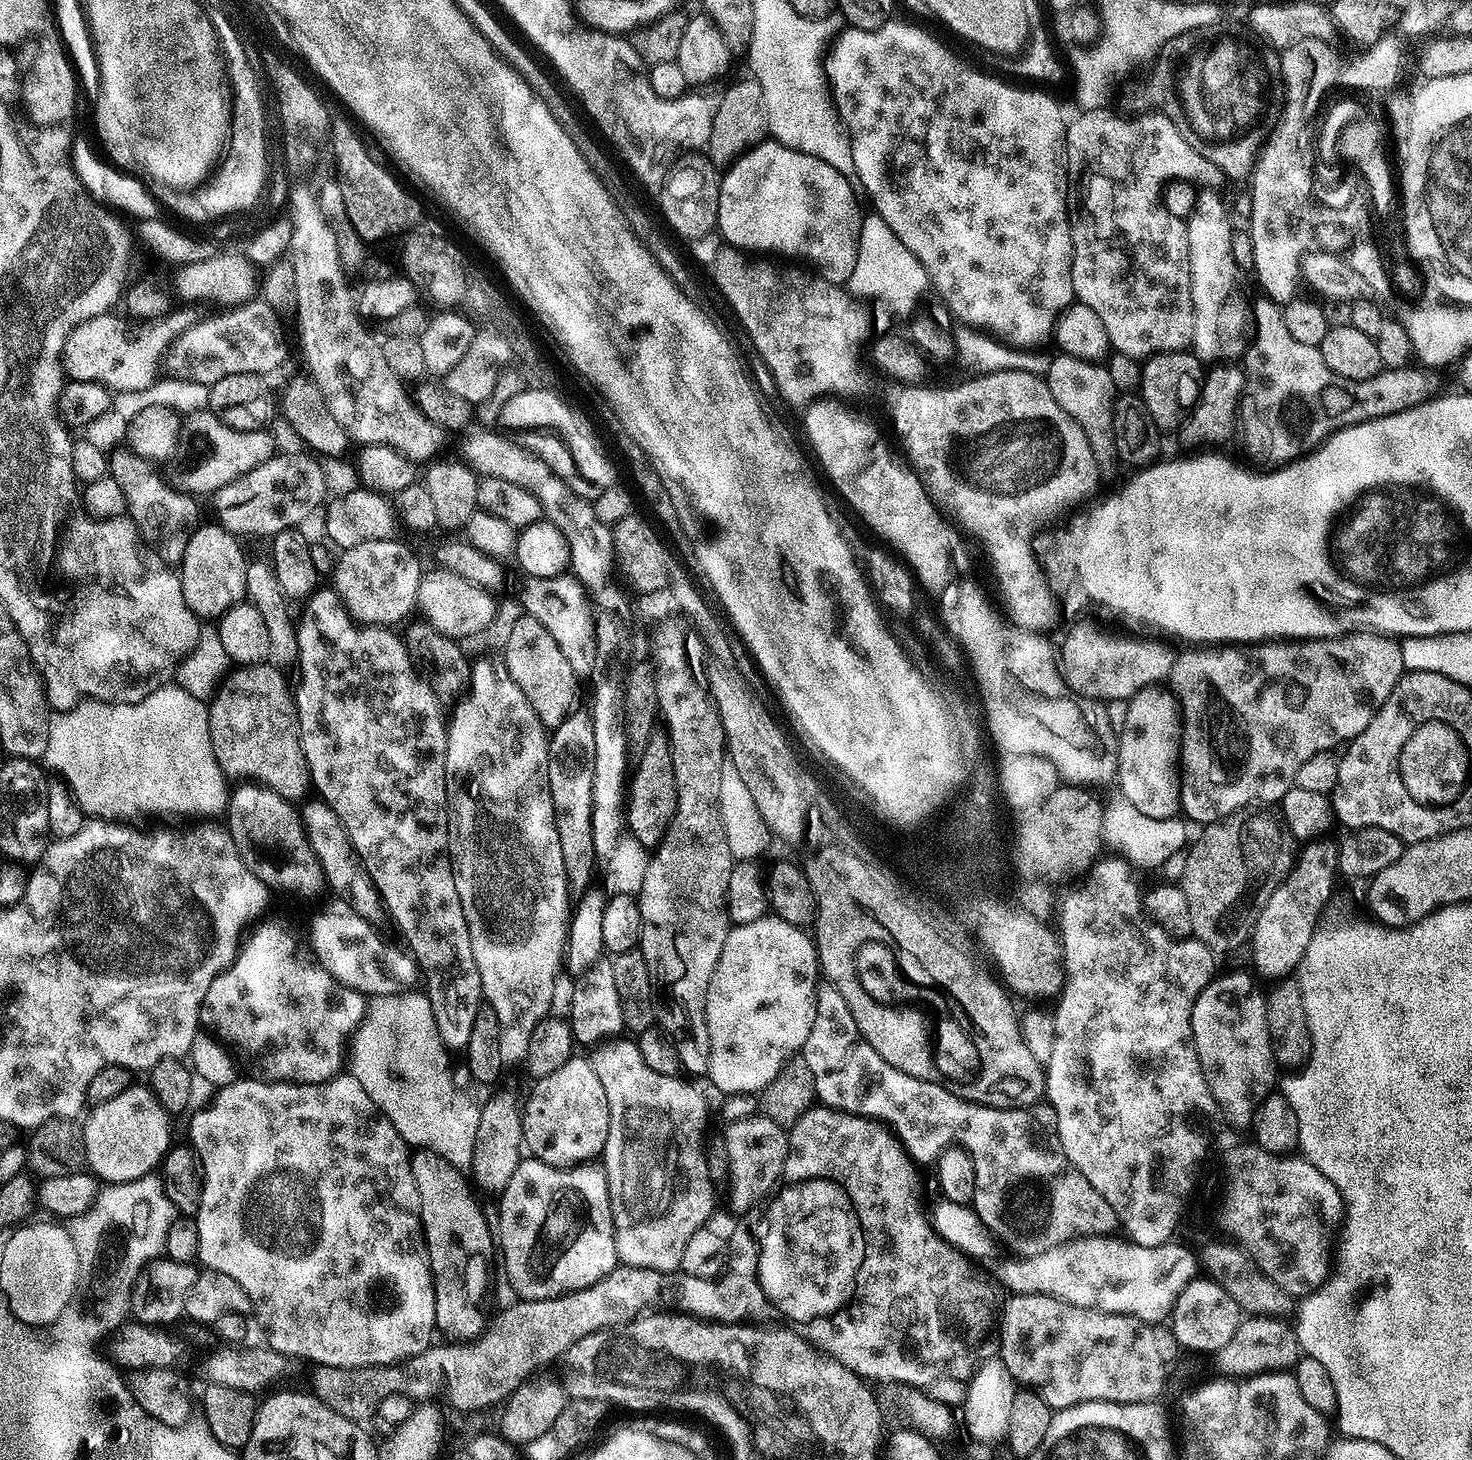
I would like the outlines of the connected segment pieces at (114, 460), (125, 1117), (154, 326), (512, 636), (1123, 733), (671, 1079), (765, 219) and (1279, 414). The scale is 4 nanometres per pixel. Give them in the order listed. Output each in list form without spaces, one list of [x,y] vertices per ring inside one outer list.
[[[119,446],[108,457],[108,475],[126,490],[128,516],[139,528],[145,543],[149,544],[167,564],[176,566],[184,559],[186,545],[202,523],[197,497],[167,484],[160,477],[155,463],[142,458],[132,447]]]
[[[134,1082],[126,1090],[122,1090],[118,1098],[110,1098],[110,1102],[97,1104],[91,1111],[87,1113],[88,1121],[83,1121],[82,1124],[86,1158],[88,1159],[87,1167],[101,1181],[108,1184],[128,1183],[132,1179],[142,1178],[153,1170],[159,1169],[160,1162],[170,1147],[170,1141],[168,1141],[170,1114],[160,1105],[151,1087],[144,1085],[143,1088],[140,1082]]]
[[[177,307],[160,320],[129,322],[123,315],[120,317],[117,314],[105,314],[82,322],[69,338],[84,340],[84,344],[71,344],[68,340],[64,344],[64,356],[80,358],[80,366],[72,366],[71,370],[78,370],[78,380],[82,382],[102,384],[113,393],[146,390],[161,375],[160,359],[164,356],[164,360],[166,353],[186,329],[197,323],[198,316],[192,309],[195,307],[182,307],[186,308]]]
[[[523,614],[512,624],[508,637],[504,640],[504,657],[502,663],[508,676],[526,694],[526,702],[534,706],[538,718],[544,723],[545,729],[553,730],[571,714],[576,701],[576,680],[578,674],[566,662],[558,642],[550,638],[550,630],[542,626],[534,618]]]
[[[1153,686],[1138,690],[1132,699],[1127,701],[1124,712],[1124,725],[1118,728],[1118,747],[1116,749],[1116,776],[1120,780],[1120,793],[1134,810],[1146,814],[1146,818],[1159,820],[1173,819],[1180,812],[1180,793],[1182,786],[1178,784],[1178,753],[1180,751],[1180,705],[1175,696],[1164,686]]]
[[[625,1038],[615,1042],[605,1043],[595,1049],[596,1056],[591,1057],[594,1070],[598,1079],[602,1082],[602,1090],[606,1090],[606,1106],[610,1106],[610,1130],[606,1134],[606,1146],[602,1153],[602,1167],[606,1174],[606,1182],[610,1190],[610,1206],[612,1207],[612,1221],[614,1222],[614,1242],[616,1243],[616,1259],[620,1264],[630,1266],[642,1266],[650,1270],[658,1270],[665,1274],[674,1273],[679,1269],[682,1262],[682,1250],[686,1250],[686,1242],[694,1238],[699,1228],[705,1227],[716,1208],[716,1188],[712,1185],[712,1168],[708,1165],[708,1156],[704,1153],[704,1131],[708,1128],[708,1100],[687,1079],[680,1080],[679,1075],[667,1076],[657,1074],[646,1066],[646,1062],[640,1053],[639,1043],[632,1044]]]
[[[771,138],[727,165],[725,176],[719,177],[720,197],[716,227],[725,245],[743,250],[748,254],[777,252],[780,256],[797,256],[817,264],[825,280],[847,282],[854,274],[854,262],[858,262],[860,221],[862,211],[856,201],[853,184],[834,166],[813,156],[802,154]]]
[[[1259,298],[1250,306],[1250,339],[1242,353],[1242,367],[1245,374],[1244,392],[1240,396],[1238,413],[1238,432],[1244,435],[1244,448],[1264,466],[1279,466],[1289,460],[1311,451],[1333,432],[1349,428],[1351,424],[1361,424],[1367,420],[1377,420],[1390,414],[1398,414],[1402,410],[1410,410],[1414,406],[1424,404],[1427,400],[1435,400],[1441,395],[1441,373],[1423,366],[1407,368],[1389,368],[1381,370],[1374,378],[1365,380],[1346,380],[1334,374],[1326,366],[1319,348],[1305,346],[1302,342],[1294,342],[1282,323],[1282,308],[1270,299]]]

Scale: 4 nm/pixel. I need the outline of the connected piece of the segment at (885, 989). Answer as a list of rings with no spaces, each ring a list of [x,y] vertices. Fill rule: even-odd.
[[[884,922],[884,926],[880,926],[880,930],[884,930],[884,938],[880,940],[880,936],[876,936],[878,940],[864,940],[862,942],[862,956],[854,956],[854,982],[858,982],[858,988],[864,992],[864,996],[868,996],[878,1002],[879,1005],[885,1006],[887,1004],[896,1002],[899,999],[925,999],[925,1003],[929,1003],[932,1008],[936,1008],[936,1018],[938,1018],[938,1028],[928,1029],[928,1036],[930,1038],[940,1038],[942,1040],[942,1028],[944,1024],[956,1024],[958,1022],[966,1022],[968,1024],[968,1032],[970,1032],[970,1026],[972,1028],[978,1028],[976,1022],[972,1022],[968,1016],[966,1016],[966,1010],[964,1006],[960,1006],[952,992],[940,984],[940,982],[920,982],[916,978],[910,976],[910,972],[904,968],[904,962],[906,958],[902,958],[902,952],[898,954],[898,960],[896,960],[896,952],[894,950],[902,950],[898,946],[898,942],[890,936],[890,924]]]

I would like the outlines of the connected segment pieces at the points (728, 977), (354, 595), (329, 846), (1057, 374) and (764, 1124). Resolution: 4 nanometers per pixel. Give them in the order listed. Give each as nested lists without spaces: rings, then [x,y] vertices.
[[[765,914],[761,920],[749,924],[735,925],[729,931],[714,978],[710,978],[706,1008],[711,1052],[711,1066],[706,1076],[723,1094],[763,1092],[784,1063],[803,1049],[806,1034],[810,1034],[810,1026],[814,1022],[818,987],[816,946],[813,937],[804,932],[807,931],[803,927],[781,920],[775,914]]]
[[[393,538],[364,542],[362,546],[346,548],[339,553],[334,564],[334,591],[353,620],[362,624],[396,626],[399,620],[407,621],[413,615],[422,567],[419,558],[398,541]]]
[[[319,798],[305,799],[299,813],[304,836],[318,858],[325,885],[329,889],[332,887],[338,895],[352,900],[351,911],[358,913],[363,920],[377,926],[383,925],[383,920],[386,920],[384,901],[380,899],[376,887],[360,864],[360,859],[356,857],[354,846],[346,834],[346,826],[342,826],[338,814],[334,814],[334,810],[330,810],[330,806],[326,806]]]
[[[1056,354],[1049,359],[1046,373],[1050,394],[1054,394],[1054,402],[1082,426],[1090,446],[1097,454],[1113,447],[1112,423],[1114,408],[1118,397],[1114,382],[1110,382],[1110,374],[1103,363]]]
[[[763,1114],[731,1121],[727,1127],[724,1132],[724,1148],[728,1151],[729,1162],[732,1163],[730,1194],[735,1196],[738,1202],[735,1211],[744,1214],[755,1209],[755,1204],[768,1191],[767,1196],[777,1187],[776,1179],[785,1175],[788,1162],[788,1132]]]

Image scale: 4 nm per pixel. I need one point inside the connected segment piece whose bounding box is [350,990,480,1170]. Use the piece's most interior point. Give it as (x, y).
(398, 1055)

